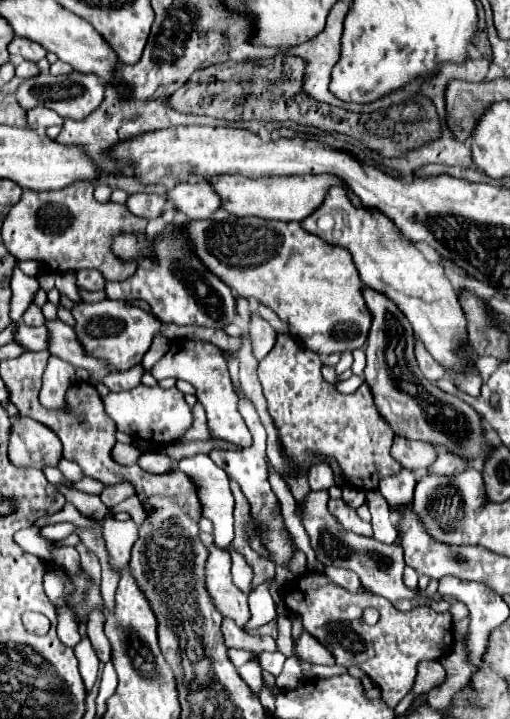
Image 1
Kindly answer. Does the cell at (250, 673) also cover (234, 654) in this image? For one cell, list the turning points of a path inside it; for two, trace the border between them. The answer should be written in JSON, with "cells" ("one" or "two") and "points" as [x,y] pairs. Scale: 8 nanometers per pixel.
{"cells":"two","points":[[237,668],[243,667],[244,665],[247,665],[249,662],[257,662],[257,664],[260,665]]}

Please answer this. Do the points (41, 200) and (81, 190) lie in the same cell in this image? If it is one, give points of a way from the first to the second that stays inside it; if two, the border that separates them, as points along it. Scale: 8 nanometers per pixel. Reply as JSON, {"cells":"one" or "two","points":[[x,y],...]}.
{"cells":"one","points":[[71,190]]}

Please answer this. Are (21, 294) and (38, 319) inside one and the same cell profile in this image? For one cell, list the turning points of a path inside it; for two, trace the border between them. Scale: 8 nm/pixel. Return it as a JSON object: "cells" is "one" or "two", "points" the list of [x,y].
{"cells":"two","points":[[21,322],[22,317],[26,312],[26,309],[28,309],[28,307],[34,302]]}

